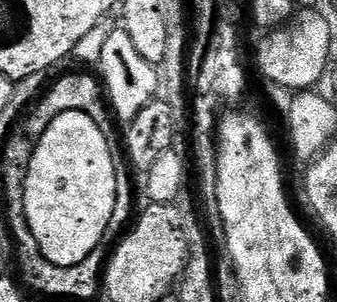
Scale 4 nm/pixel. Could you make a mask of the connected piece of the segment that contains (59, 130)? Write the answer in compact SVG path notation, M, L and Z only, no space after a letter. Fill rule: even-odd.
M59 112L52 126L44 130L40 142L35 146L24 182L22 209L45 263L54 264L58 268L71 268L95 255L99 251L98 243L105 238L106 231L114 220L118 192L120 186L116 182L112 150L108 150L108 142L100 126L83 112Z

